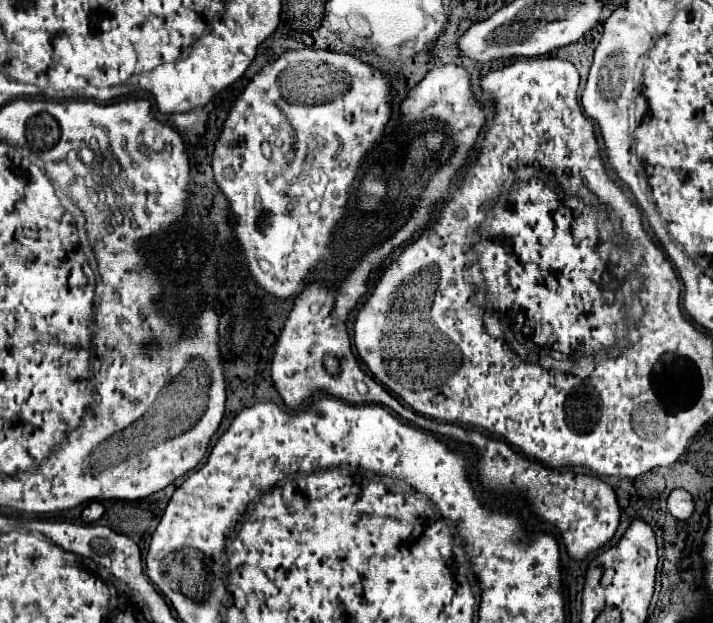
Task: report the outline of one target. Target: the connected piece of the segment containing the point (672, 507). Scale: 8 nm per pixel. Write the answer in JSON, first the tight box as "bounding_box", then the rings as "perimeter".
{"bounding_box":[667,488,693,520],"perimeter":[[[675,488],[669,498],[667,498],[667,506],[669,506],[669,512],[677,518],[677,520],[687,520],[691,514],[693,514],[693,498],[687,490],[683,488]]]}

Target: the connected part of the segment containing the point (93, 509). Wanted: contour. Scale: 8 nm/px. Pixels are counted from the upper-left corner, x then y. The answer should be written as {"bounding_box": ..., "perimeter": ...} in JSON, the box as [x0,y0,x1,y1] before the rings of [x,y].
{"bounding_box":[81,502,103,524],"perimeter":[[[89,502],[89,504],[85,506],[81,518],[83,518],[83,522],[91,524],[91,522],[97,522],[101,516],[103,516],[103,504],[101,504],[101,502]]]}

